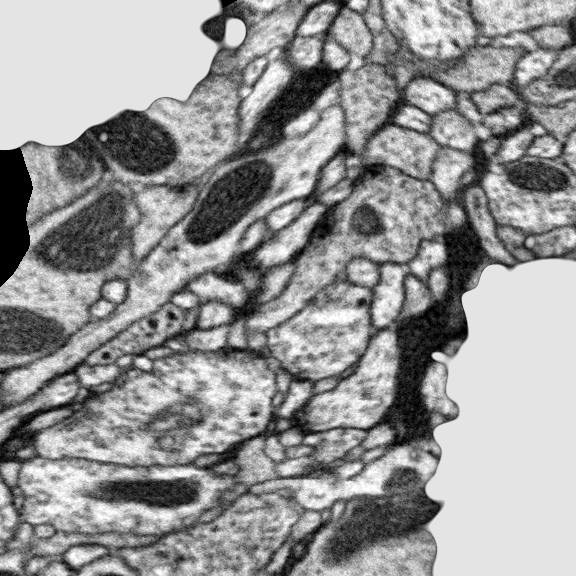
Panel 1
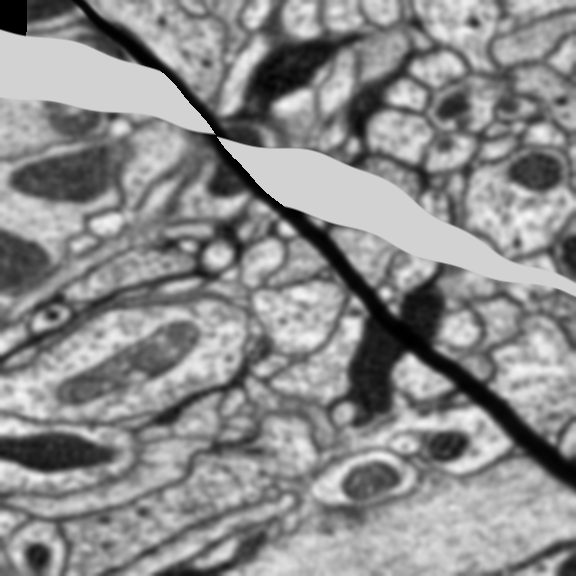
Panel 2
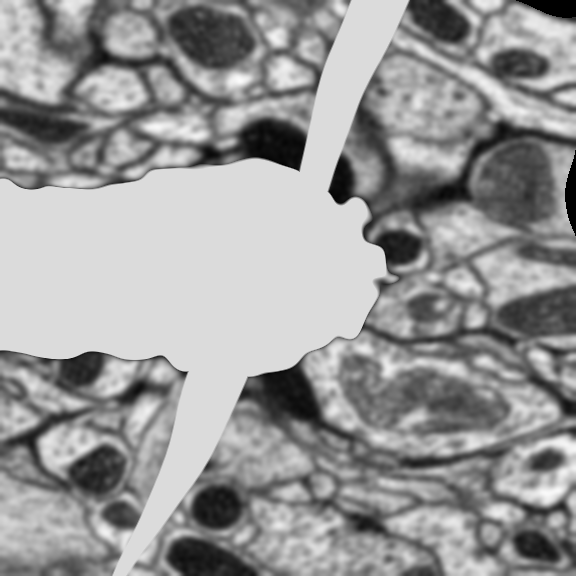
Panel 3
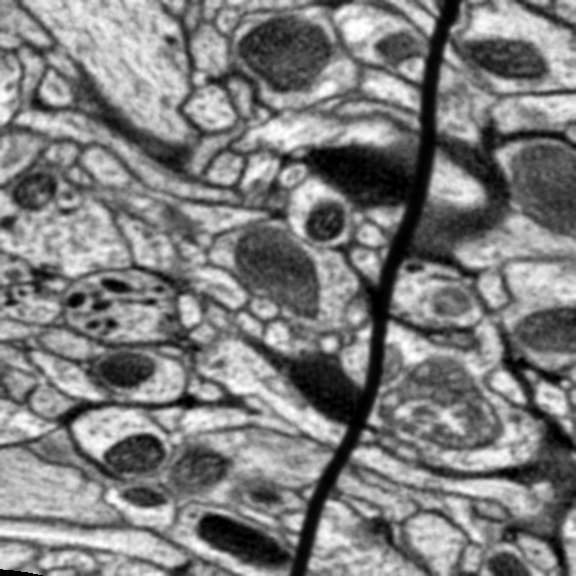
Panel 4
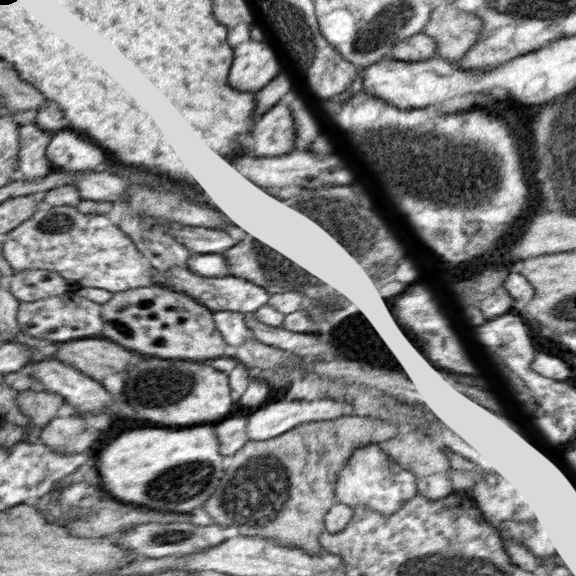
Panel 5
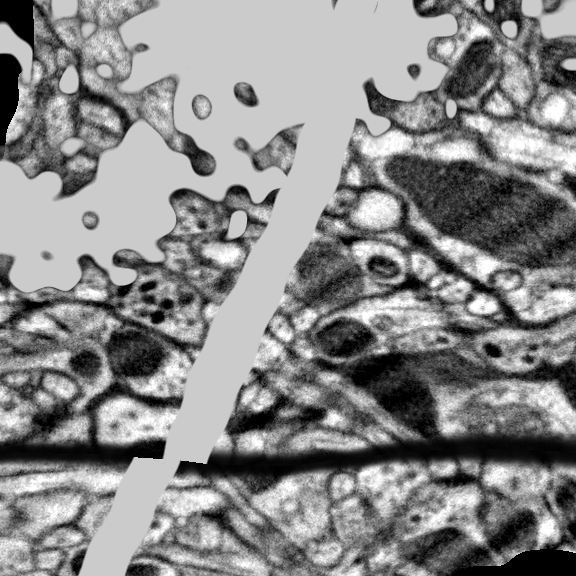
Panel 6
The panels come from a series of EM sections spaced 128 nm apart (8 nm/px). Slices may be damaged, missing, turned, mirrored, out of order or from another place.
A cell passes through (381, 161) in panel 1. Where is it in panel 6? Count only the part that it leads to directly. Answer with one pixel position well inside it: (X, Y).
(276, 154)

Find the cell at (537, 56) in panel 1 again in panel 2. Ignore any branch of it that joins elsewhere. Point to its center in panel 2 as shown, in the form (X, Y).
(561, 60)

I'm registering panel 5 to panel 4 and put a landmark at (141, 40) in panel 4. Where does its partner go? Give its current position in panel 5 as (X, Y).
(171, 39)

